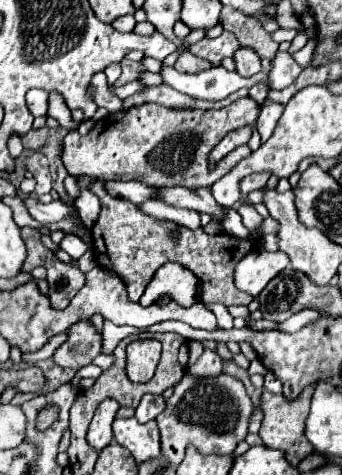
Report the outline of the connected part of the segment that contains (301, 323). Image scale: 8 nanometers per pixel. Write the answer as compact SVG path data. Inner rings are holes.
M308 308L308 310L302 310L302 312L294 314L292 318L280 322L280 324L278 324L278 330L284 330L284 332L296 332L296 330L304 328L306 324L310 324L312 320L316 320L316 318L324 318L324 316L326 316L326 314L322 314L322 312L314 312L314 310Z

